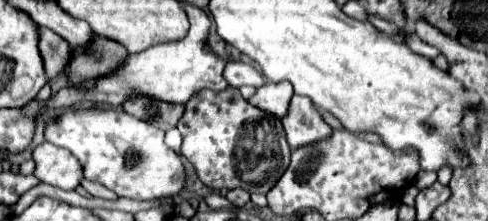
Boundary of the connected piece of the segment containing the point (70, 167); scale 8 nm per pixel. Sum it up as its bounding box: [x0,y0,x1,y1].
[33,142,83,190]

